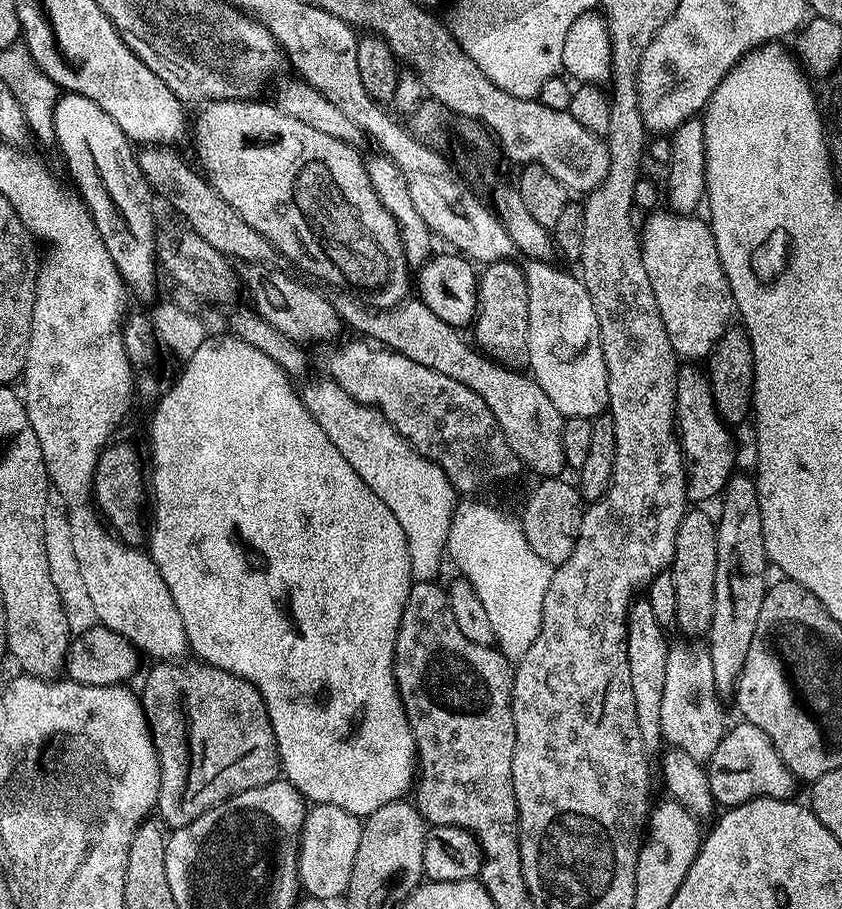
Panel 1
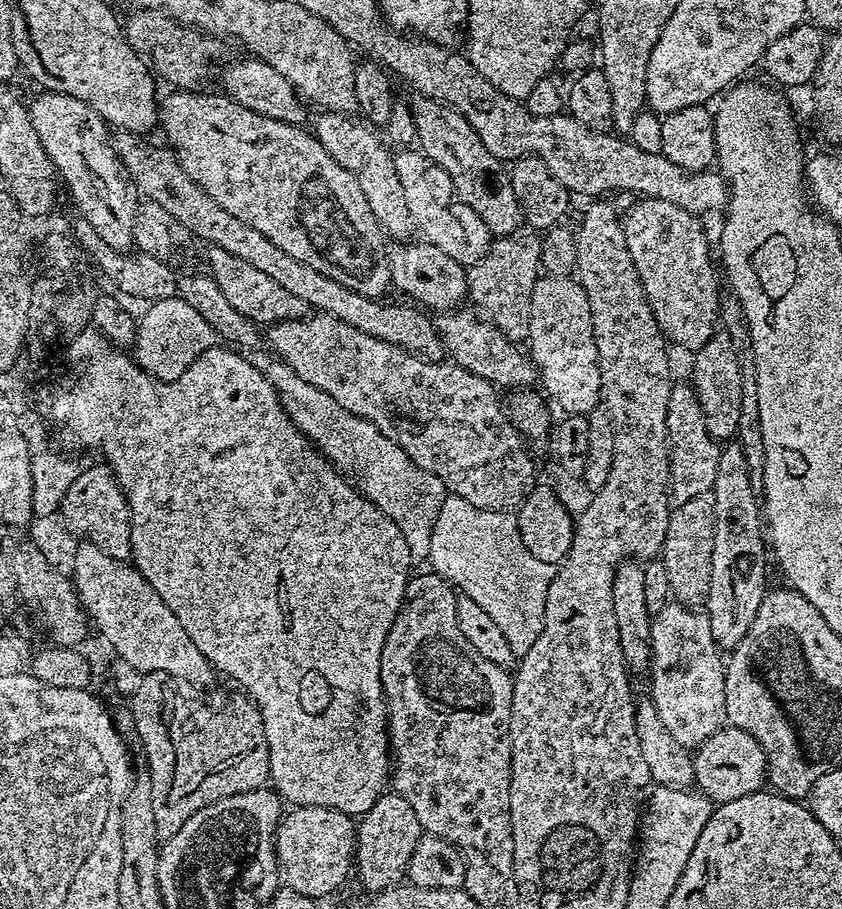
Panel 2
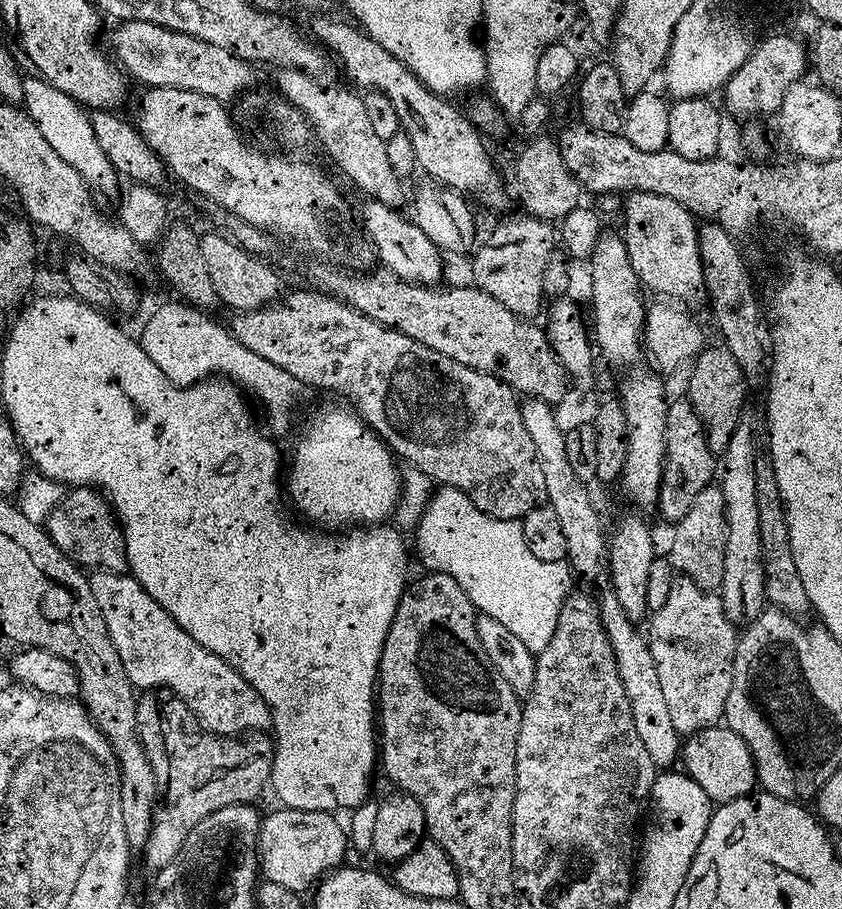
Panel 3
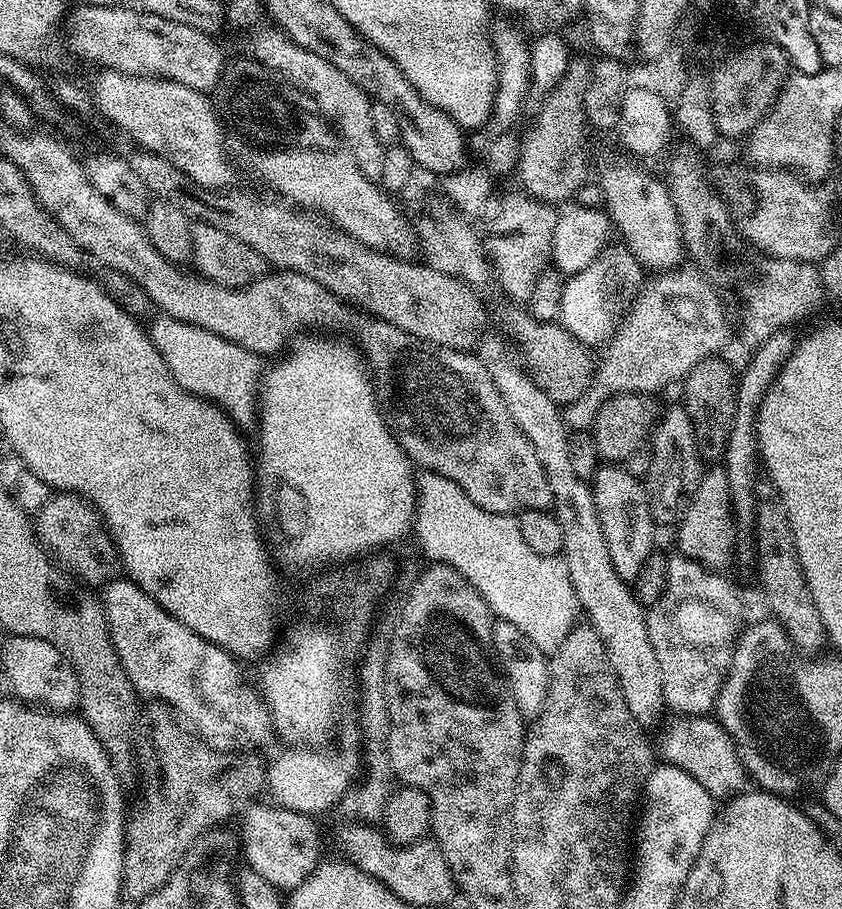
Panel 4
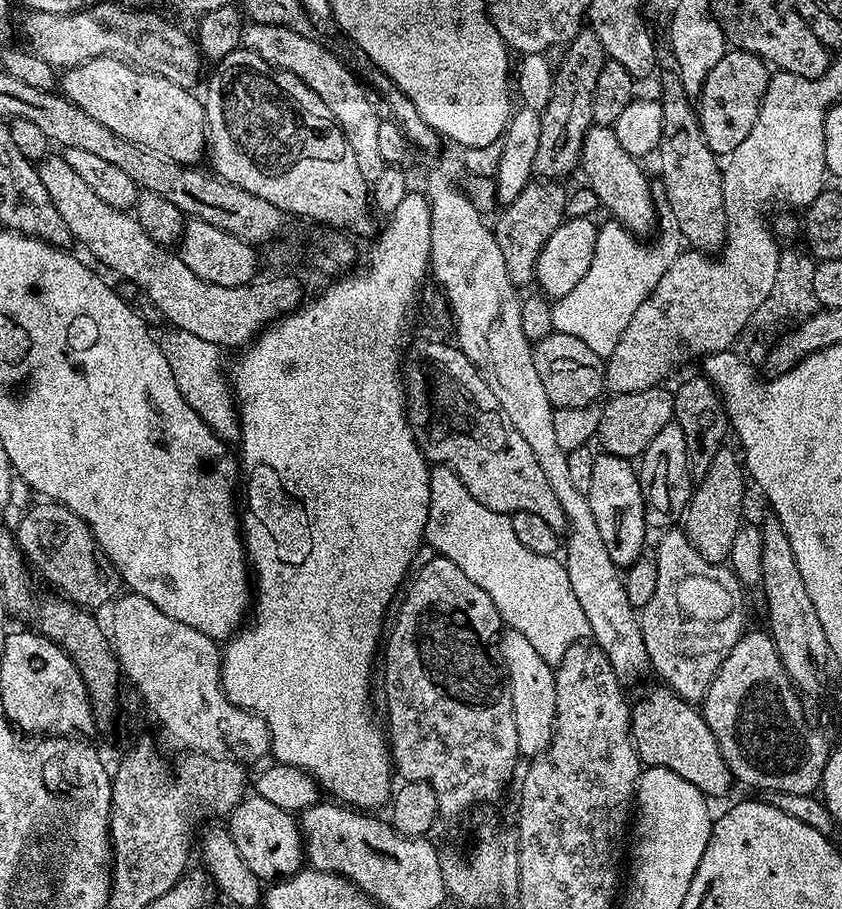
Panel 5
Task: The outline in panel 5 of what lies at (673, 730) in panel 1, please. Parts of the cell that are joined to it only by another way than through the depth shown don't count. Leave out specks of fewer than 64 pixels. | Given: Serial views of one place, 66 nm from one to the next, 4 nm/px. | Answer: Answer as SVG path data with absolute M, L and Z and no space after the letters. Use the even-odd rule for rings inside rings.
M671 528L661 533L662 538L654 549L658 566L657 585L654 595L640 610L640 629L649 665L663 680L667 687L679 694L684 700L698 702L703 699L714 674L722 662L726 662L726 654L734 650L746 631L744 625L744 592L742 581L731 567L709 562L695 550L689 538L680 528Z

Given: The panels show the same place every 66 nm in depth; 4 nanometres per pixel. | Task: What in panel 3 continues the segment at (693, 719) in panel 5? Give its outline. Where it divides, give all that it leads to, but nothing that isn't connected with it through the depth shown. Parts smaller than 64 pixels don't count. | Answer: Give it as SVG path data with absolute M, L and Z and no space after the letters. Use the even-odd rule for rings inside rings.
M727 726L708 727L689 735L682 744L682 768L717 805L749 795L758 784L756 764L746 742Z

